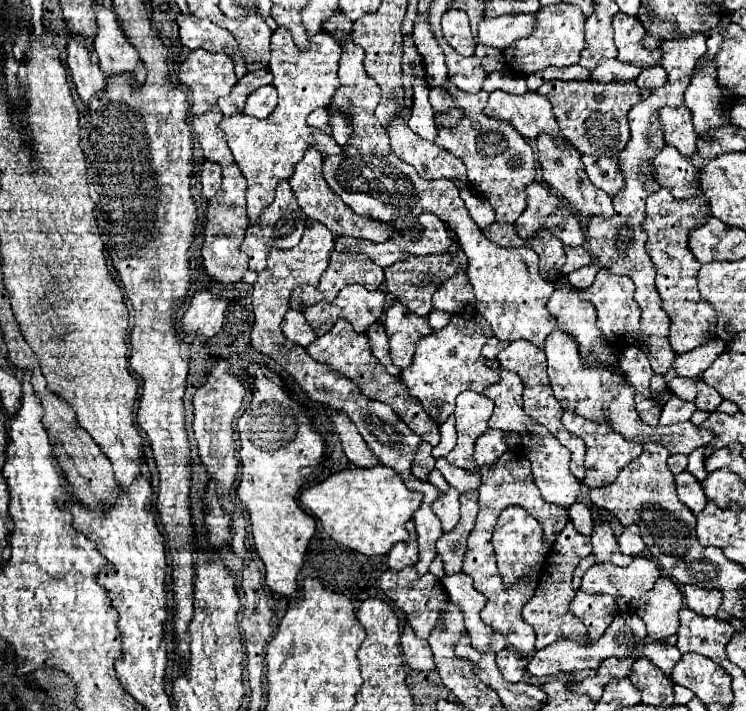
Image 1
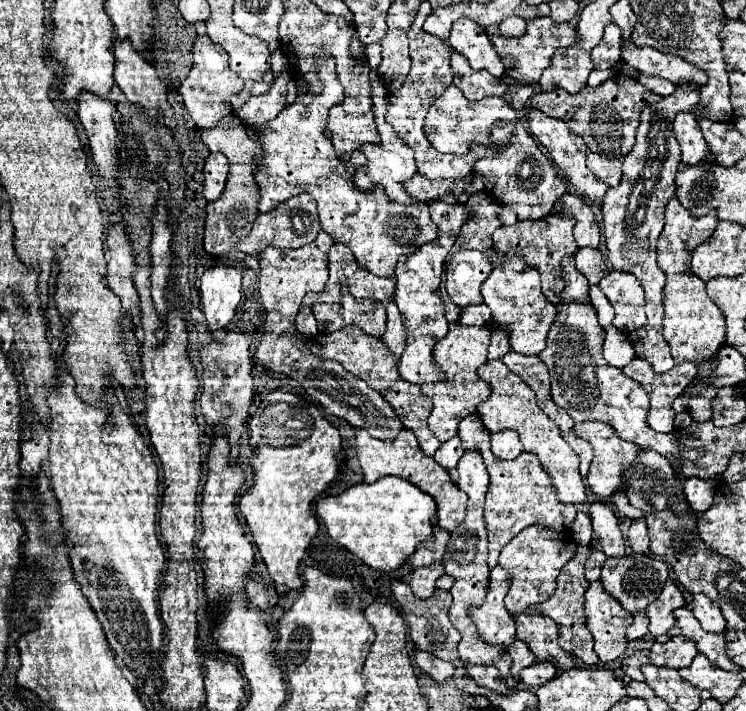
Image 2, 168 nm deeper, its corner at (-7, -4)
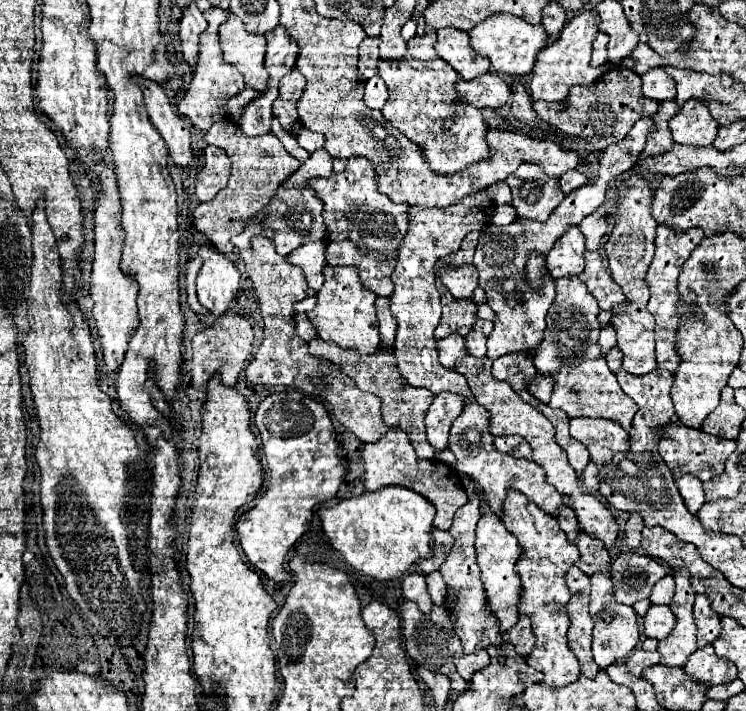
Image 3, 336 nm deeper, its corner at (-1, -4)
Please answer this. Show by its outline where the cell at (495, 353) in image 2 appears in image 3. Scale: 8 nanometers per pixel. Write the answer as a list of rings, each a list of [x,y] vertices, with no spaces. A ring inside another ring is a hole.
[[[469,331],[469,335],[465,337],[465,343],[467,343],[469,355],[473,355],[473,357],[477,357],[477,359],[483,359],[483,357],[487,357],[485,341],[487,341],[487,337],[485,337],[483,333],[477,333],[477,331]]]

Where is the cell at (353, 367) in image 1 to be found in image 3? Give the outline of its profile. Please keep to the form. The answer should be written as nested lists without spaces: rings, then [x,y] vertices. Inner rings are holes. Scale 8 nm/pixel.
[[[315,337],[311,343],[309,343],[309,353],[311,355],[317,355],[317,357],[323,357],[323,359],[329,359],[331,363],[335,363],[345,375],[349,375],[351,379],[355,379],[357,387],[363,389],[363,391],[369,391],[373,395],[377,395],[381,399],[381,411],[383,411],[383,421],[389,425],[389,427],[397,427],[397,429],[403,429],[407,435],[409,435],[409,441],[415,449],[415,453],[421,457],[421,459],[433,459],[435,457],[435,449],[431,447],[431,443],[427,441],[427,435],[425,435],[425,413],[433,401],[433,393],[427,391],[427,389],[415,389],[411,385],[405,383],[405,379],[401,377],[399,369],[397,369],[397,363],[395,363],[395,357],[391,351],[385,351],[385,349],[379,349],[375,351],[373,355],[363,355],[359,351],[351,351],[351,349],[341,349],[339,345],[335,343],[327,343],[323,341],[321,337]]]

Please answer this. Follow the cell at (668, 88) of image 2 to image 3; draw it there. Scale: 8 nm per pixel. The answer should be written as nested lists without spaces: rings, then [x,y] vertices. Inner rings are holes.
[[[651,69],[641,75],[643,79],[643,95],[655,101],[675,99],[675,81],[661,69]]]

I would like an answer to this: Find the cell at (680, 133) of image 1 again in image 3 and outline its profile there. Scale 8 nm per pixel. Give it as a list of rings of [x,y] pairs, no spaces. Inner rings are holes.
[[[689,99],[683,109],[669,121],[669,129],[675,143],[707,147],[715,141],[719,125],[703,107],[703,103]]]

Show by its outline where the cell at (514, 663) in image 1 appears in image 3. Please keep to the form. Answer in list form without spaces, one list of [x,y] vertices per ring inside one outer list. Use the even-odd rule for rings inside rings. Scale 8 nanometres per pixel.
[[[525,615],[519,617],[515,627],[505,633],[505,639],[515,647],[515,651],[521,657],[527,657],[531,653],[531,649],[533,649],[533,643],[535,643],[535,635],[531,631],[531,621]]]

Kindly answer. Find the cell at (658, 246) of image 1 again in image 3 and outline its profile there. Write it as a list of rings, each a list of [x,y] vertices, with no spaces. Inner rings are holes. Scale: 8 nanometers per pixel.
[[[665,223],[657,225],[657,239],[655,239],[655,257],[653,263],[649,265],[647,271],[647,283],[651,289],[651,299],[649,299],[649,311],[655,317],[655,353],[657,353],[657,363],[661,369],[667,371],[677,371],[681,359],[677,353],[677,345],[675,345],[675,337],[681,325],[681,303],[679,303],[679,291],[677,291],[677,275],[681,271],[681,265],[687,261],[687,257],[691,255],[691,251],[699,245],[699,241],[703,239],[703,229],[699,227],[691,227],[683,233],[673,231],[671,227],[667,227]]]

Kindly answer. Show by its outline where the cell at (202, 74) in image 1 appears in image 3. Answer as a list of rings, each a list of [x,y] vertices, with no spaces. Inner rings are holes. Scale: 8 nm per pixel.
[[[211,7],[203,15],[205,15],[209,27],[199,37],[199,59],[197,59],[197,63],[193,67],[193,79],[189,83],[189,89],[187,89],[185,97],[177,103],[177,109],[197,129],[207,131],[215,121],[219,121],[219,119],[223,119],[227,115],[227,109],[225,109],[227,101],[245,87],[245,81],[243,81],[243,75],[233,65],[223,61],[223,53],[221,53],[221,47],[219,47],[217,29],[227,19],[227,13],[223,9],[219,9],[219,7]]]

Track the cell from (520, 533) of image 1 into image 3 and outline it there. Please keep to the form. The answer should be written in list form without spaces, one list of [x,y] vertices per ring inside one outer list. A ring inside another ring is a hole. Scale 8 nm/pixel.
[[[511,491],[505,499],[503,523],[509,533],[513,533],[523,549],[519,561],[515,563],[515,571],[521,577],[521,593],[519,593],[519,615],[527,615],[531,619],[531,627],[535,631],[535,647],[527,657],[527,663],[533,669],[539,669],[545,677],[543,683],[551,687],[563,687],[579,679],[579,661],[575,653],[567,645],[567,629],[569,617],[565,605],[569,601],[569,589],[565,585],[567,569],[579,559],[579,551],[571,545],[565,533],[559,529],[557,519],[535,507],[535,503],[527,501],[519,491]]]

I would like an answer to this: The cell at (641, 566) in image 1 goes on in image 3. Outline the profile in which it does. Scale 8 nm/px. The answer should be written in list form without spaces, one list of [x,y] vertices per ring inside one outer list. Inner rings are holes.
[[[623,553],[611,565],[613,595],[619,603],[633,605],[639,599],[649,599],[653,585],[667,575],[665,567],[647,555]]]

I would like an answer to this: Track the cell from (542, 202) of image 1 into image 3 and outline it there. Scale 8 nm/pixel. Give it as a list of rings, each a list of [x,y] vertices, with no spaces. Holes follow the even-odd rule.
[[[599,207],[597,211],[593,211],[591,215],[587,215],[577,227],[585,237],[585,247],[589,251],[597,251],[599,243],[603,239],[603,235],[607,233],[607,211],[603,207]]]

